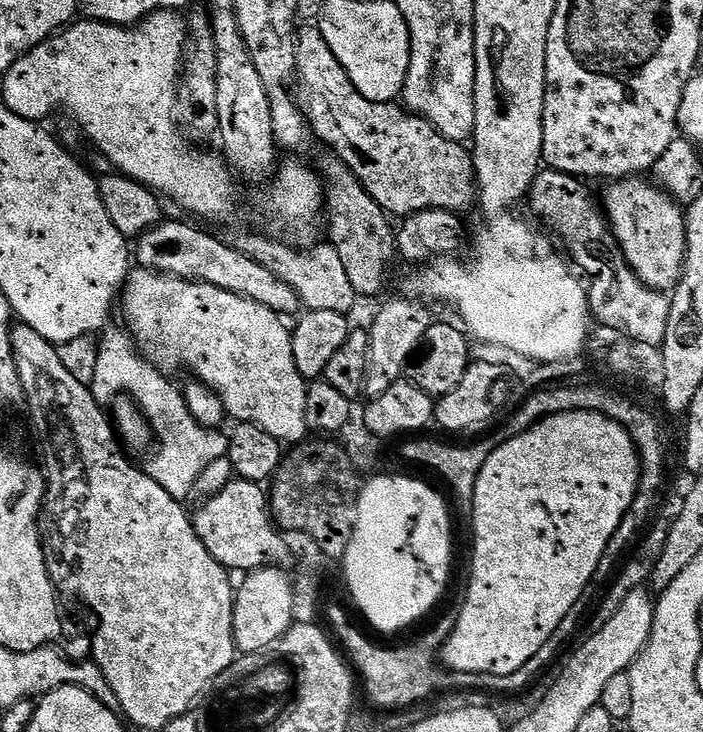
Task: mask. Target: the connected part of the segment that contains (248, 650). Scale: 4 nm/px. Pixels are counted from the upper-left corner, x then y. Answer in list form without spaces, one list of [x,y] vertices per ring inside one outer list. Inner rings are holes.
[[[265,566],[249,573],[237,587],[233,599],[232,629],[237,651],[244,656],[260,652],[285,637],[293,625],[291,581],[274,566]]]

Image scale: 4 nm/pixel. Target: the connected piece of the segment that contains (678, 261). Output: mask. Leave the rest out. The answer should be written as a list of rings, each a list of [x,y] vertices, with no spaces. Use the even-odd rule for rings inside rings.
[[[625,178],[607,185],[603,215],[608,215],[610,236],[616,239],[626,263],[632,267],[643,287],[660,294],[675,289],[684,261],[684,213],[659,187],[646,184],[642,178]]]

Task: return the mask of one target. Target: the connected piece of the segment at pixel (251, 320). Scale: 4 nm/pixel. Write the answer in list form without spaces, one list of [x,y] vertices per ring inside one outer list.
[[[147,270],[129,271],[122,284],[123,292],[120,308],[118,304],[118,312],[124,315],[123,327],[147,362],[160,370],[169,368],[176,372],[185,368],[193,372],[196,375],[193,377],[220,400],[225,413],[233,416],[233,421],[252,424],[266,437],[279,442],[296,442],[305,435],[303,405],[306,384],[292,365],[289,329],[280,325],[283,323],[275,312],[244,296],[215,288],[213,284],[177,280]]]

